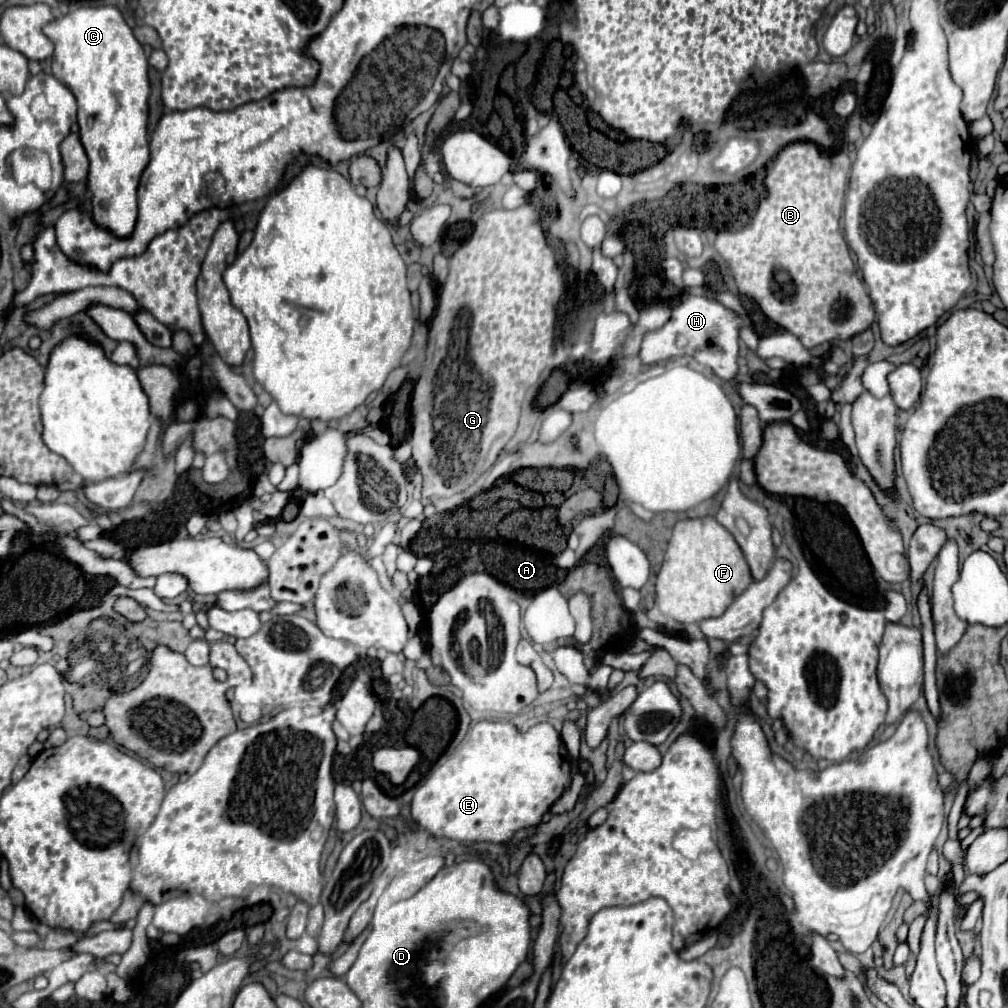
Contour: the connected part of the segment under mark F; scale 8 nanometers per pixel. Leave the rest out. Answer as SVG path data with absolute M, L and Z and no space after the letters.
M713 517L679 519L657 575L655 603L663 615L679 623L699 623L725 613L731 601L741 595L751 581L743 553L723 525Z

